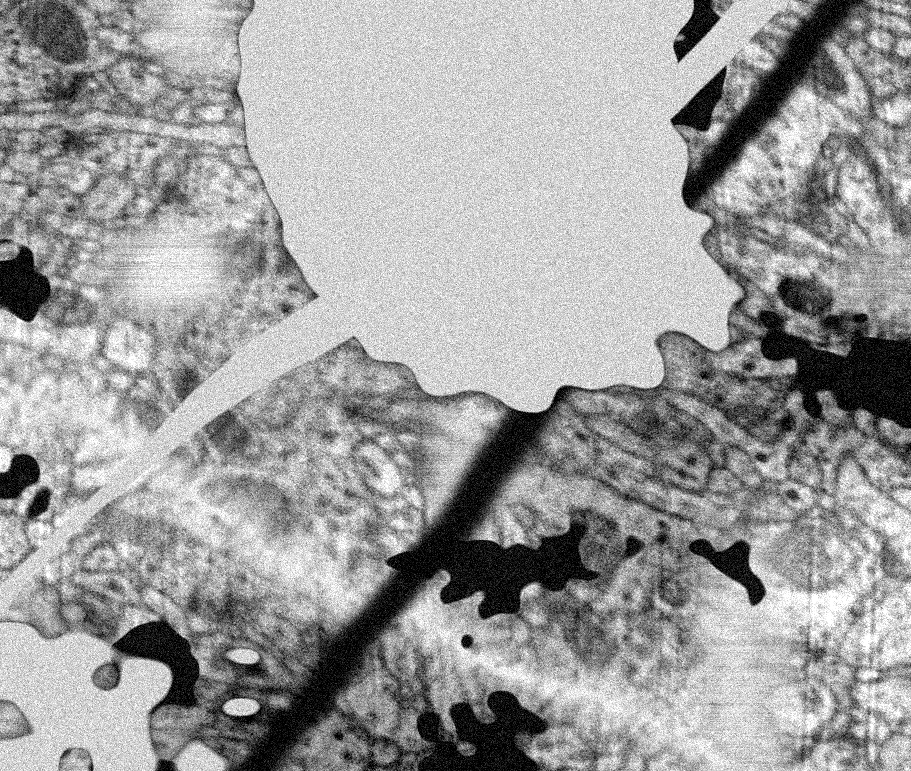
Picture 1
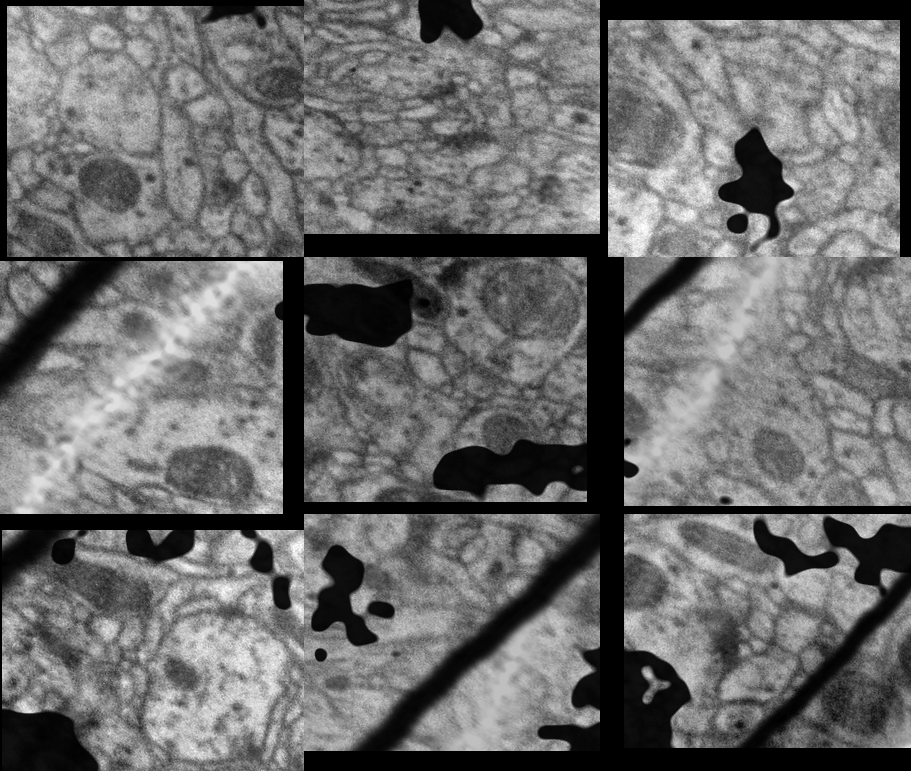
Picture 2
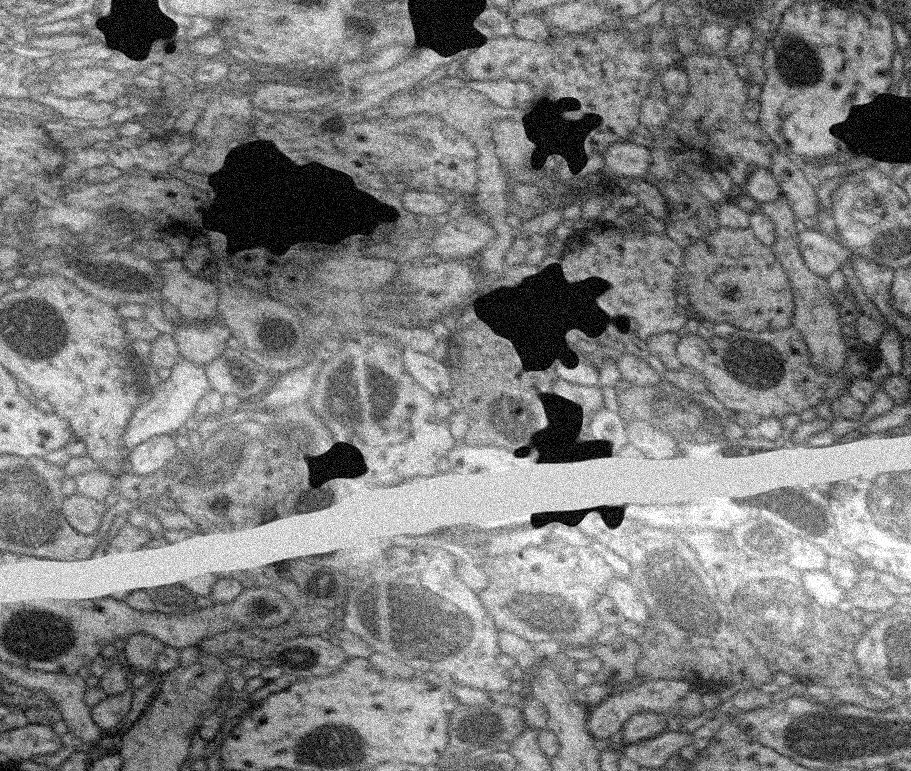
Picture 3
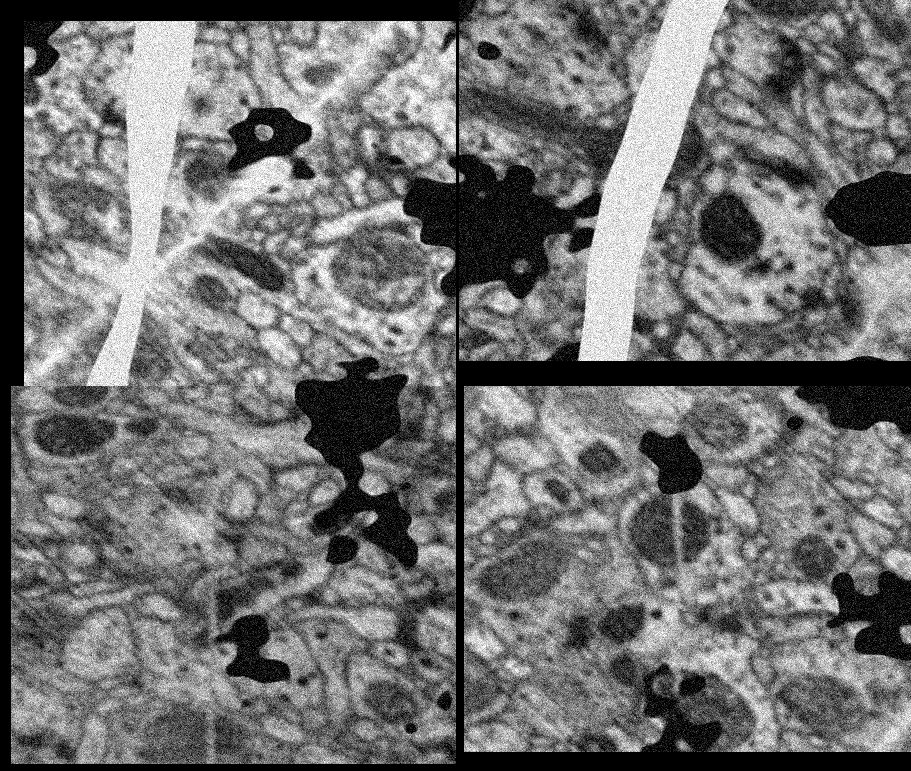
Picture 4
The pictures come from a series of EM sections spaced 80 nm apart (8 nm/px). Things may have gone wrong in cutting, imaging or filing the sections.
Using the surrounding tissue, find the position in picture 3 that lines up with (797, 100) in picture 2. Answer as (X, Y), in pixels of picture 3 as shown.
(580, 583)

